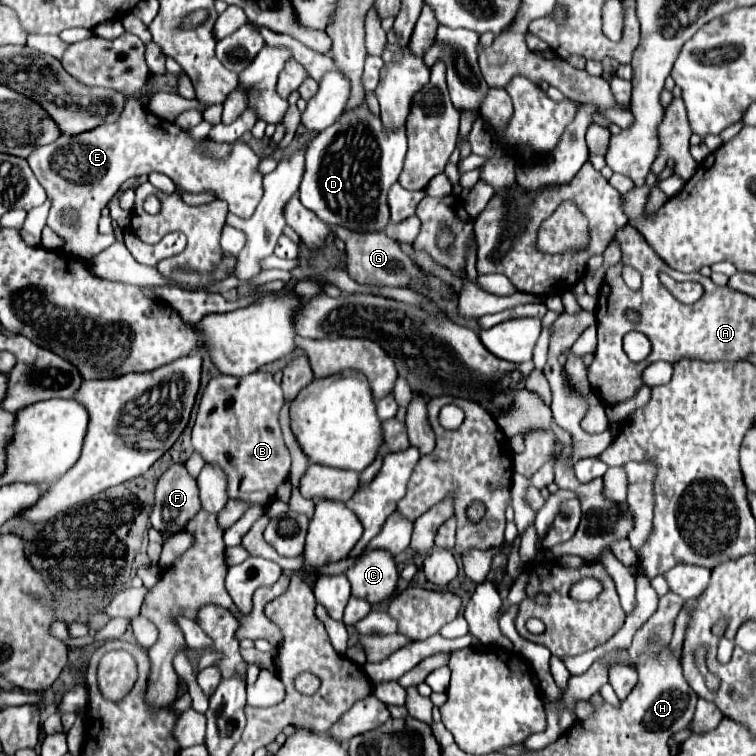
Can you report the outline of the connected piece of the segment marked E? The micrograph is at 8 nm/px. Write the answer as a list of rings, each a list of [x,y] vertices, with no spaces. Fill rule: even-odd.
[[[130,99],[116,123],[96,127],[80,135],[62,135],[50,145],[36,147],[28,157],[38,183],[52,197],[48,227],[66,239],[66,253],[90,261],[116,241],[114,234],[98,233],[100,211],[114,197],[118,187],[132,175],[160,171],[168,175],[182,193],[214,193],[228,203],[236,217],[252,217],[262,199],[262,173],[258,171],[260,157],[244,141],[234,141],[232,151],[224,159],[208,157],[200,151],[202,139],[182,131],[176,123],[156,117],[142,103]]]

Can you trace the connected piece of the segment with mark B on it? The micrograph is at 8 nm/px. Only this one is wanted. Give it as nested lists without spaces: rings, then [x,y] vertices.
[[[256,371],[246,377],[232,377],[232,375],[218,375],[210,379],[200,407],[198,417],[192,427],[192,445],[194,451],[206,461],[222,467],[226,479],[228,479],[228,499],[240,499],[246,501],[248,507],[260,505],[262,509],[268,509],[270,503],[276,499],[278,487],[288,479],[290,475],[290,451],[284,445],[282,431],[280,431],[280,409],[284,405],[282,389],[272,379],[270,373]]]

